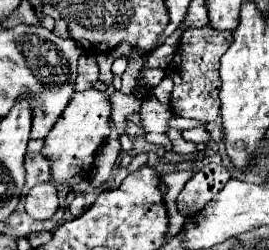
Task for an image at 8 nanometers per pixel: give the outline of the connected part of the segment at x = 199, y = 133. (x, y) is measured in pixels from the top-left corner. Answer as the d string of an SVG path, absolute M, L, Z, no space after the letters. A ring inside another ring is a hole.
M200 126L196 128L183 130L182 137L186 141L191 141L198 144L207 143L210 138L210 134L207 130L205 130L203 126Z

